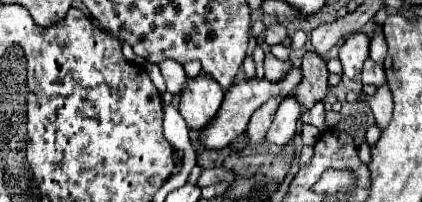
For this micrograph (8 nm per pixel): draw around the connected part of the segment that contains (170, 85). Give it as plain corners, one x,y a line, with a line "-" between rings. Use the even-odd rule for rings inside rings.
163,60
163,62
159,64
159,70
161,70
163,78
165,78
167,92
179,94
179,92
181,92
181,86
183,86
185,80
187,80
187,74
185,74
183,66
177,64
175,60

